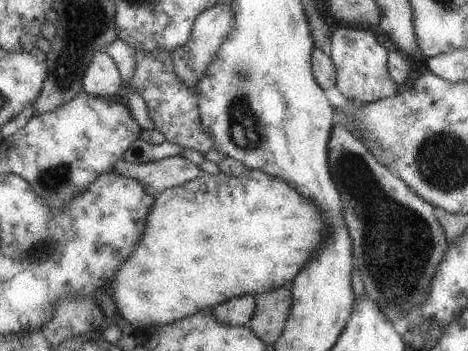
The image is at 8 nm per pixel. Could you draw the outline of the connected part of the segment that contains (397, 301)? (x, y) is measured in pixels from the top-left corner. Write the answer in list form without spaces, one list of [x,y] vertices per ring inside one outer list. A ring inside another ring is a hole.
[[[341,124],[334,125],[331,130],[331,136],[329,136],[329,146],[327,146],[327,161],[329,164],[329,172],[333,176],[333,181],[335,182],[335,188],[339,190],[339,196],[341,196],[342,206],[343,206],[343,218],[345,218],[345,224],[349,228],[349,236],[351,236],[351,254],[353,254],[354,260],[354,293],[359,294],[359,292],[365,292],[371,300],[375,300],[375,304],[379,304],[379,310],[383,310],[385,318],[393,324],[395,330],[398,334],[403,334],[407,324],[403,322],[403,314],[407,312],[413,312],[415,306],[421,304],[423,298],[427,298],[427,280],[431,280],[433,272],[437,270],[437,264],[441,264],[443,256],[445,256],[445,250],[447,250],[447,242],[445,237],[445,232],[443,228],[439,225],[439,222],[435,218],[434,210],[431,202],[426,202],[422,197],[417,196],[411,188],[407,187],[407,184],[400,180],[390,169],[385,168],[385,166],[379,163],[379,160],[375,158],[372,150],[362,141],[359,137],[350,130],[347,130]]]

